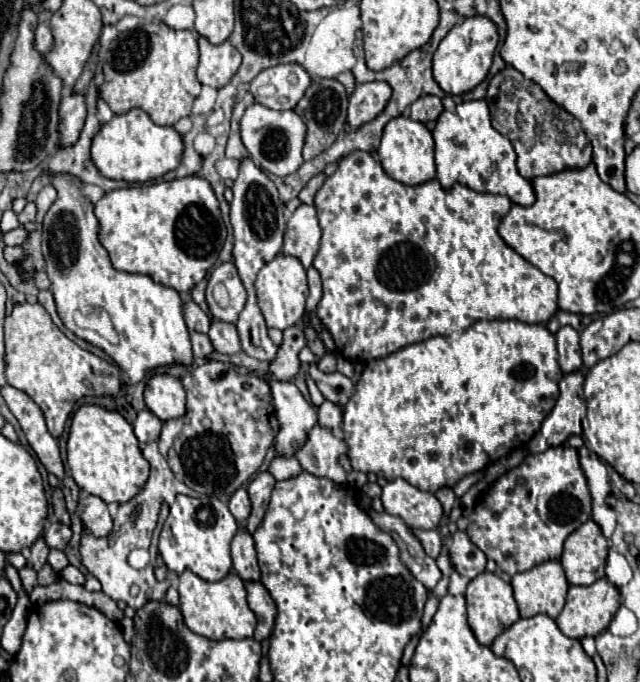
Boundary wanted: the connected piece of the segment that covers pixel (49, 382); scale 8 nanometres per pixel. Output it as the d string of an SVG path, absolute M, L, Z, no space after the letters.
M39 303L15 305L13 313L5 317L5 357L7 383L25 391L41 407L53 437L63 433L65 421L81 397L115 397L123 387L121 371L65 337Z

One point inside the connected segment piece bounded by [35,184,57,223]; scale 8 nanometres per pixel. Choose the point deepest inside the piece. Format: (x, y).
(47, 195)

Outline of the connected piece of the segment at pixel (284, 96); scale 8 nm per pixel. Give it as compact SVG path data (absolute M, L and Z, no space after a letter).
M285 63L261 71L251 81L251 93L257 103L269 109L295 109L311 81L301 65Z

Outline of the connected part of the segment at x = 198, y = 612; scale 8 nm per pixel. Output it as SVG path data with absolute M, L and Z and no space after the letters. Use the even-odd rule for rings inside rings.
M185 571L179 575L179 609L185 617L187 627L197 633L203 635L207 639L245 639L245 637L253 637L257 619L255 613L249 609L247 605L247 591L243 585L243 579L239 579L239 575L229 573L225 579L217 581L217 583L209 583L201 577L197 577L193 571Z

